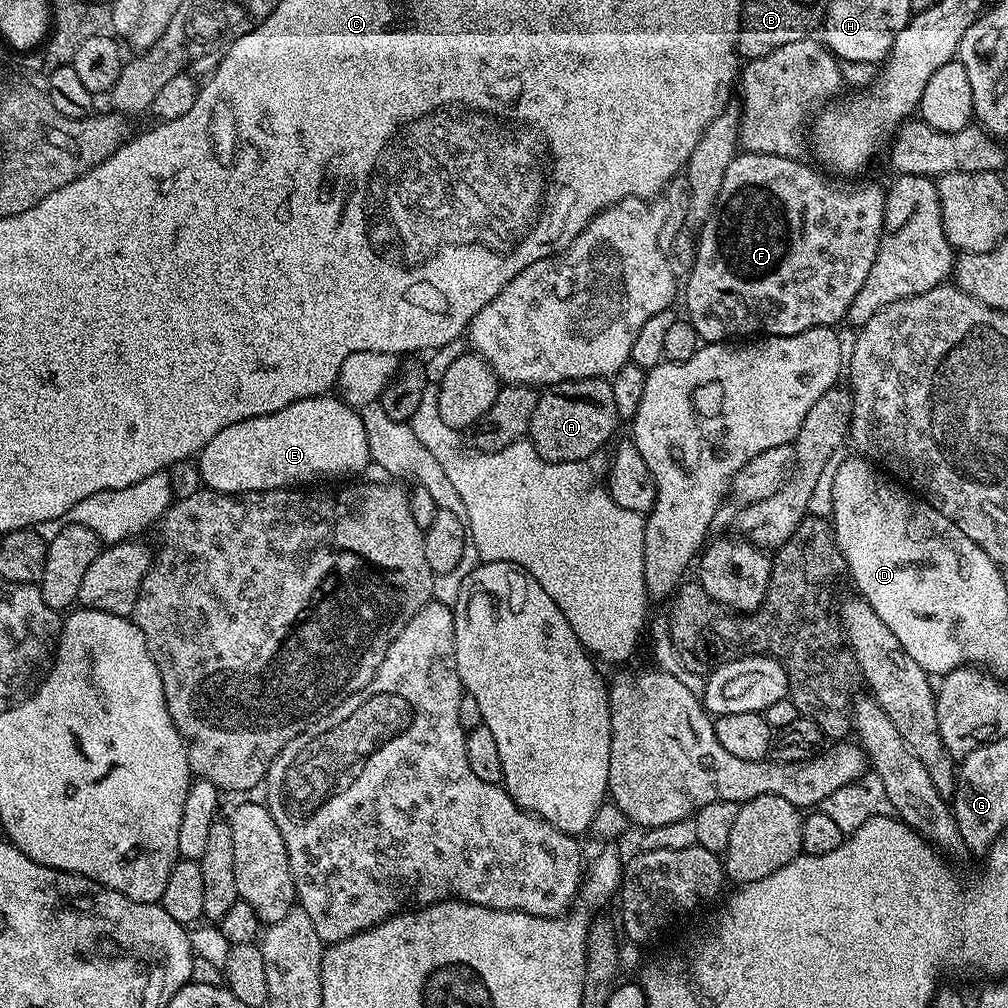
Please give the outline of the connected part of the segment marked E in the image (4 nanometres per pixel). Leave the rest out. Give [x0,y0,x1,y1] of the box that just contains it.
[198,394,370,494]

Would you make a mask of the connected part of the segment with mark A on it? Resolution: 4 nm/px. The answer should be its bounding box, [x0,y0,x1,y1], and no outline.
[527,376,620,464]

